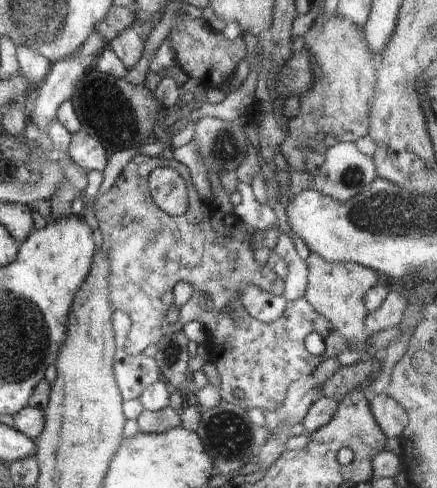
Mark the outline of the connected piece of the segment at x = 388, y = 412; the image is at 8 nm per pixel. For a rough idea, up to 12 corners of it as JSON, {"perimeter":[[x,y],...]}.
{"perimeter":[[377,394],[369,404],[384,435],[401,439],[409,424],[392,396]]}

